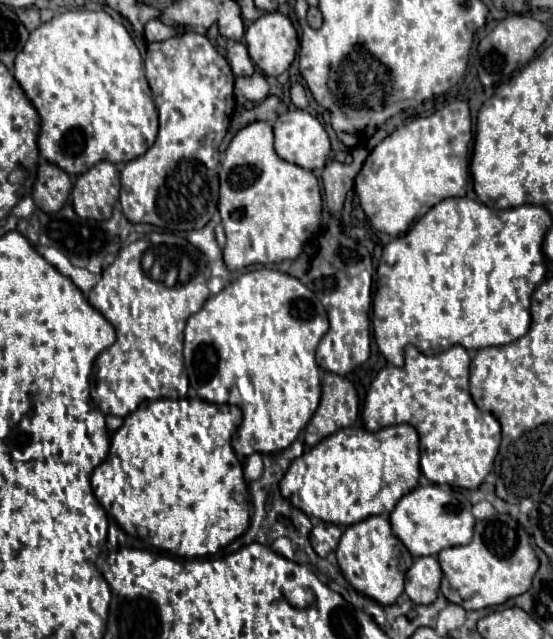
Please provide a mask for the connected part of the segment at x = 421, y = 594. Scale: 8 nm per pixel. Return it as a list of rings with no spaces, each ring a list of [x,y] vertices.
[[[435,556],[415,558],[405,574],[405,594],[415,604],[431,604],[439,594],[443,572]]]

